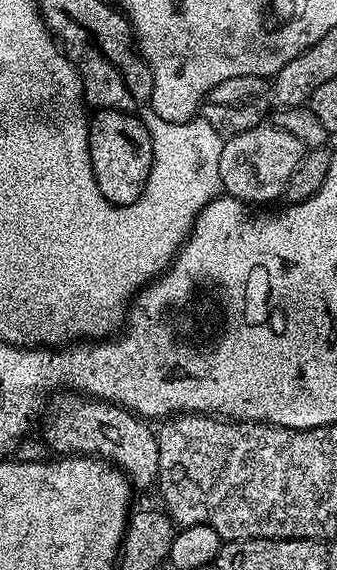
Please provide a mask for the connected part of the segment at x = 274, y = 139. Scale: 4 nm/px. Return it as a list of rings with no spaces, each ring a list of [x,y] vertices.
[[[261,125],[237,132],[223,142],[220,149],[220,181],[222,191],[231,199],[251,205],[270,205],[273,199],[282,199],[286,186],[300,165],[304,148],[292,133],[273,125]]]

